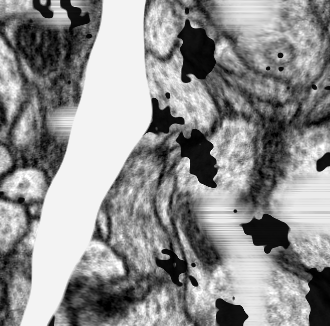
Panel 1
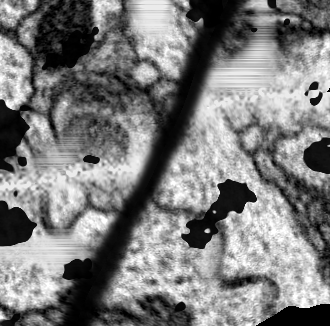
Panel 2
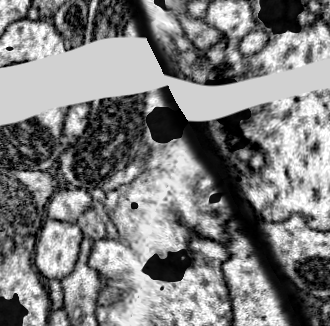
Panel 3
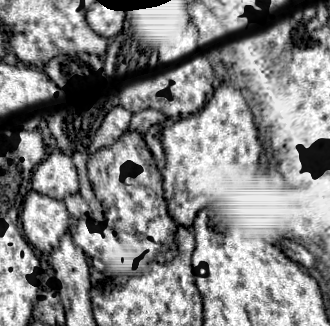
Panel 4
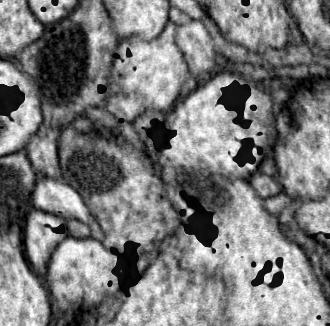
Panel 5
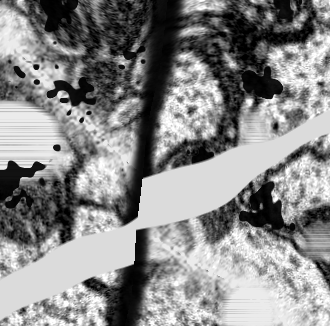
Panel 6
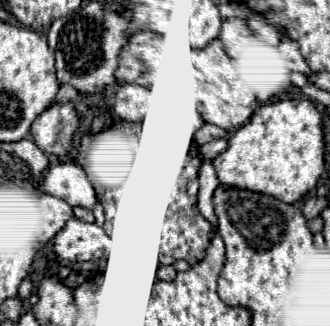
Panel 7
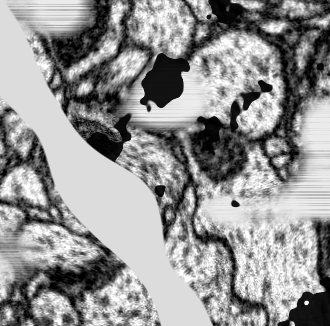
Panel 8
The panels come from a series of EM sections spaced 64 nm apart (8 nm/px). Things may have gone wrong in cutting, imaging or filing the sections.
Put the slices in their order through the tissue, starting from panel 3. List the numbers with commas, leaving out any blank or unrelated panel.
3, 4, 6, 1, 7, 8, 5, 2

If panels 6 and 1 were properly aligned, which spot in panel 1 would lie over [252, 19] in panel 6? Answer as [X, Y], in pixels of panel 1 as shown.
[285, 102]

